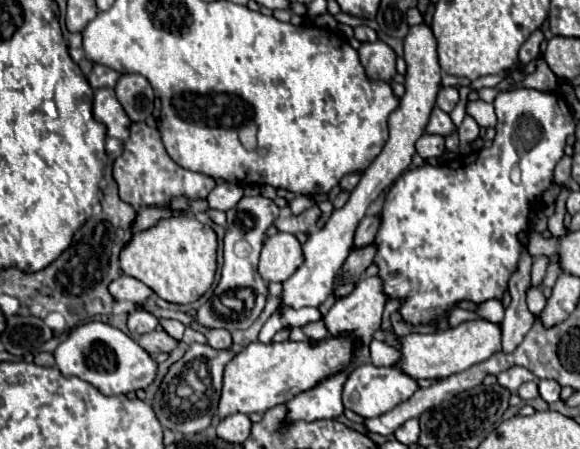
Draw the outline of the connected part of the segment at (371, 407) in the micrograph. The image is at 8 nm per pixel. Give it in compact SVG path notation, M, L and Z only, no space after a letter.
M363 363L359 367L355 367L349 373L349 379L343 387L343 405L355 413L359 413L361 417L379 417L387 411L391 411L393 407L397 407L399 403L407 401L413 393L417 391L417 381L411 379L409 375L401 373L397 367L375 367L373 363Z

